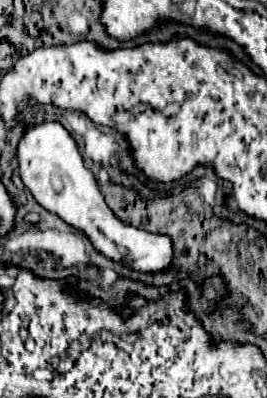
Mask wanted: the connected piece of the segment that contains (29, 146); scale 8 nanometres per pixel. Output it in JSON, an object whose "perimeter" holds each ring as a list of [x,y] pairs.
{"perimeter":[[[57,121],[29,125],[17,145],[19,177],[37,203],[49,213],[59,215],[71,227],[83,231],[97,251],[113,261],[121,261],[137,271],[165,271],[173,261],[173,247],[167,235],[149,233],[121,223],[103,201],[93,173],[87,169],[75,139]]]}

